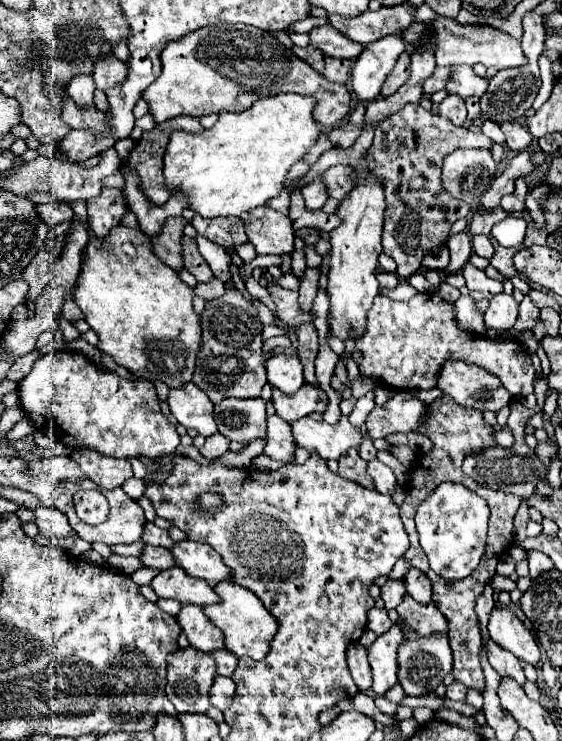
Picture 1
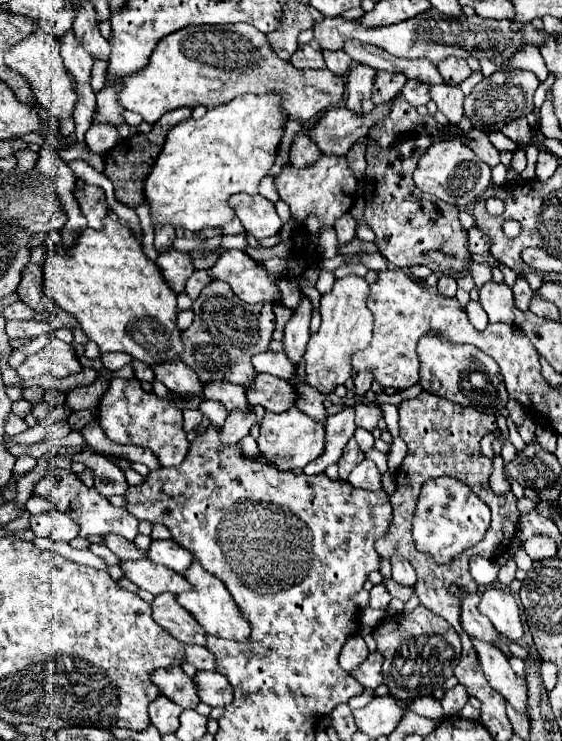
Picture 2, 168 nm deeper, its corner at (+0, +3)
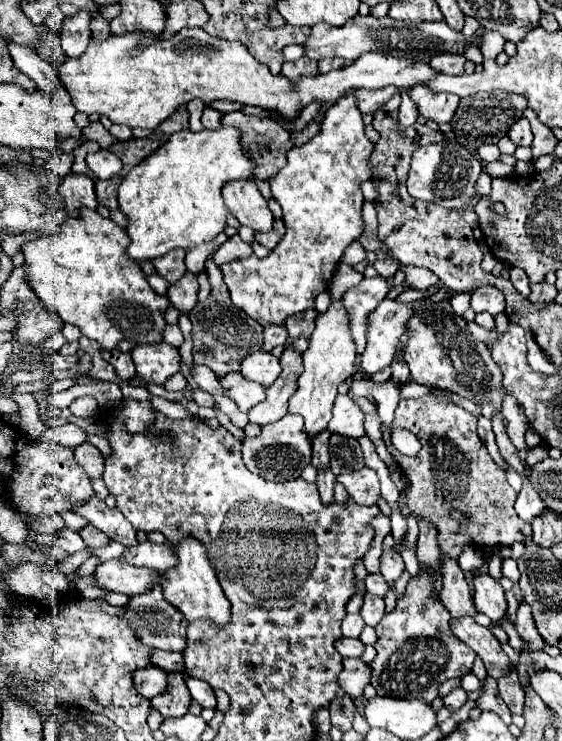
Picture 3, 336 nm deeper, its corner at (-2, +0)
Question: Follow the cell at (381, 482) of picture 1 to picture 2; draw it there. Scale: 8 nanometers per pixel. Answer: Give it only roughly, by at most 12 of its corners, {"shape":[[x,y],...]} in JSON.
{"shape":[[363,459],[347,477],[353,487],[377,491],[381,477],[371,459]]}

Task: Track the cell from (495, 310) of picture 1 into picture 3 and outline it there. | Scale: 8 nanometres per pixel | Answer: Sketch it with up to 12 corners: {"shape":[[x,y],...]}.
{"shape":[[477,288],[471,296],[475,312],[505,312],[505,296],[497,288]]}

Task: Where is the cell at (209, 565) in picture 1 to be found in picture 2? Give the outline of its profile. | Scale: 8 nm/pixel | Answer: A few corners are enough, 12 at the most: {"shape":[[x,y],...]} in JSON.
{"shape":[[151,541],[147,559],[185,573],[195,557],[169,541]]}

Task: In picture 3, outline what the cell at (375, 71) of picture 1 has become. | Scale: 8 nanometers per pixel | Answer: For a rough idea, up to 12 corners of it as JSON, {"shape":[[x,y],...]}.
{"shape":[[355,94],[271,180],[287,232],[221,266],[237,308],[285,324],[361,234],[373,144]]}

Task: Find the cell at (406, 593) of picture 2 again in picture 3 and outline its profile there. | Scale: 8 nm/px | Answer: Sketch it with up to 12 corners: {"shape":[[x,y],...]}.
{"shape":[[369,574],[365,588],[369,594],[381,596],[389,592],[389,584],[381,574]]}

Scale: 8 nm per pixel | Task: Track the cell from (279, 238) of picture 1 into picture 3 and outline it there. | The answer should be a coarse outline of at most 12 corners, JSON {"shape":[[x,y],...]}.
{"shape":[[229,182],[229,212],[257,232],[273,228],[273,212],[255,182]]}

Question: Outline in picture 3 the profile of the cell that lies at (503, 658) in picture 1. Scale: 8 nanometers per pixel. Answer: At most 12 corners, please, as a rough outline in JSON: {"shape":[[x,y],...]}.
{"shape":[[453,560],[439,598],[453,618],[473,618],[473,594]]}

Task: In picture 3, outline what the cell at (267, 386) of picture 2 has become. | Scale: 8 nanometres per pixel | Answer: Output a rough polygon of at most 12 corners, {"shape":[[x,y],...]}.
{"shape":[[241,372],[219,380],[239,410],[247,412],[267,398],[267,386]]}

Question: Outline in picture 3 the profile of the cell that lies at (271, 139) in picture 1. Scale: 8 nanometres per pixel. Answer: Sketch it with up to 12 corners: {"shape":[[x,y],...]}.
{"shape":[[233,126],[179,130],[119,186],[127,254],[227,226],[257,162]]}

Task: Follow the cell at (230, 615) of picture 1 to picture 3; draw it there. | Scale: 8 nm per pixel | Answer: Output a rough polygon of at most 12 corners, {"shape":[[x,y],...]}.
{"shape":[[195,538],[175,548],[165,600],[189,622],[221,630],[231,602]]}

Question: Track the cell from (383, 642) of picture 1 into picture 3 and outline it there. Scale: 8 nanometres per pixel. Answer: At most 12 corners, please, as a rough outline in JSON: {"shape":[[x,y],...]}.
{"shape":[[345,658],[341,688],[361,698],[371,668],[361,658]]}

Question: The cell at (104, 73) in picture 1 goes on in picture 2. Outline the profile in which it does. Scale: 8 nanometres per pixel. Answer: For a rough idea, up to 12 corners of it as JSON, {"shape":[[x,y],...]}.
{"shape":[[79,1],[75,37],[93,57],[109,59],[109,41],[101,37],[95,7]]}

